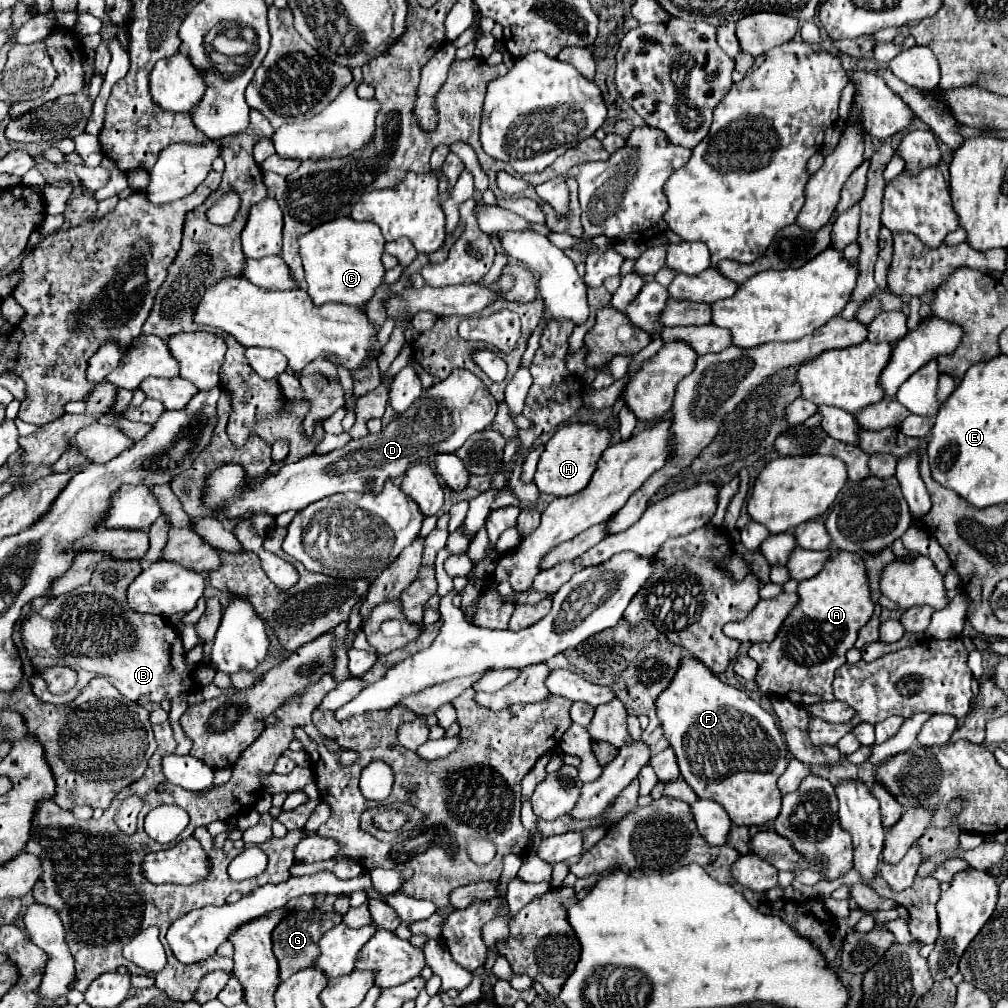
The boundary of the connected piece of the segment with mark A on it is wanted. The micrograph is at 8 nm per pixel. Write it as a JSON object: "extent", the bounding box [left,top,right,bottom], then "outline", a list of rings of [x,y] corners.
{"extent":[749,550,873,706],"outline":[[[833,550],[823,570],[799,582],[799,602],[785,618],[773,642],[757,642],[749,646],[749,656],[759,664],[755,684],[763,694],[779,694],[797,706],[809,706],[823,700],[835,700],[831,682],[835,670],[847,660],[845,654],[855,646],[859,628],[873,614],[873,600],[865,576],[861,554]]]}

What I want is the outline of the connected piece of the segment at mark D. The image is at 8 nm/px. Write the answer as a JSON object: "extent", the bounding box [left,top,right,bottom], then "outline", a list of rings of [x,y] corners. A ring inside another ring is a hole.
{"extent":[205,368,497,518],"outline":[[[457,368],[445,380],[439,380],[431,388],[423,390],[423,394],[403,414],[395,416],[379,434],[369,432],[367,436],[351,440],[347,446],[329,454],[313,454],[295,464],[285,464],[277,474],[263,476],[257,484],[245,480],[241,466],[225,464],[217,468],[209,476],[209,494],[205,494],[205,502],[209,506],[221,506],[221,510],[231,518],[241,518],[257,512],[279,516],[289,508],[303,510],[305,506],[337,492],[353,490],[379,494],[383,484],[401,476],[409,464],[433,458],[433,454],[455,452],[471,434],[489,428],[495,412],[497,402],[485,384],[469,370]],[[333,466],[337,466],[337,472],[331,472]]]}

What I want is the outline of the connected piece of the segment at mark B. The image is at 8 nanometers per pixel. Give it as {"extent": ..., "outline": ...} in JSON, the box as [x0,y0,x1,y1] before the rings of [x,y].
{"extent":[37,560,195,704],"outline":[[[105,560],[101,562],[99,568],[115,570],[119,576],[117,584],[111,586],[103,582],[101,570],[97,570],[91,582],[63,596],[49,598],[47,604],[43,606],[43,612],[41,610],[37,612],[43,618],[55,618],[55,626],[57,626],[55,648],[47,650],[45,654],[69,664],[75,670],[85,670],[95,676],[103,672],[115,682],[115,688],[119,688],[123,696],[139,704],[161,702],[163,698],[173,700],[183,690],[193,690],[195,682],[191,682],[191,676],[187,676],[191,668],[187,668],[185,664],[181,636],[179,634],[175,636],[175,632],[171,630],[171,624],[163,616],[137,614],[137,612],[131,612],[127,606],[125,592],[127,592],[127,586],[141,572],[139,562],[137,560]]]}

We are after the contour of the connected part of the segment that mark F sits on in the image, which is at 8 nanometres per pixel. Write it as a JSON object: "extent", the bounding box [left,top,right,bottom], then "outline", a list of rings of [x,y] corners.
{"extent":[657,658,787,826],"outline":[[[693,658],[681,662],[673,682],[657,698],[657,716],[663,724],[665,738],[675,750],[681,776],[699,798],[719,802],[727,810],[733,824],[761,826],[777,818],[783,798],[777,788],[777,778],[787,768],[787,748],[781,730],[769,712],[753,702],[745,692],[723,684],[703,662]]]}

